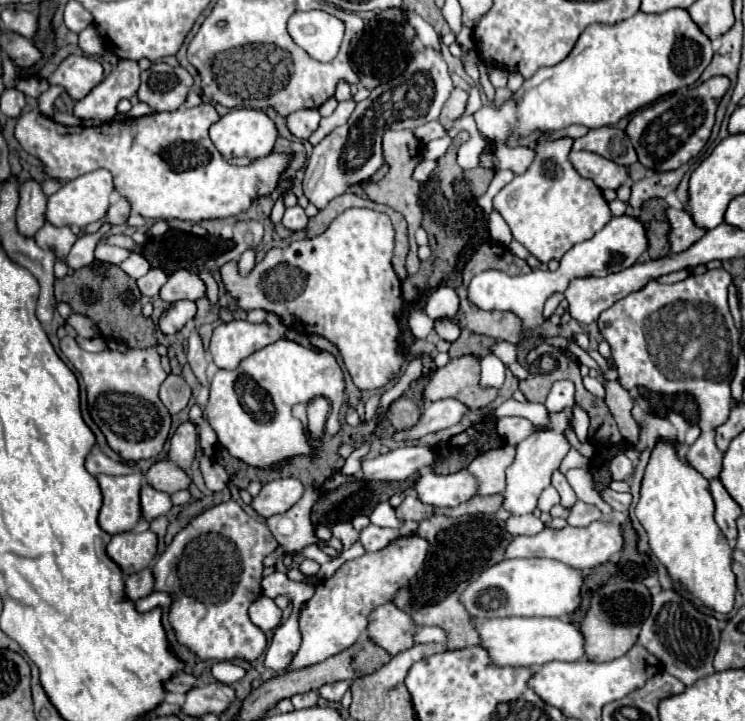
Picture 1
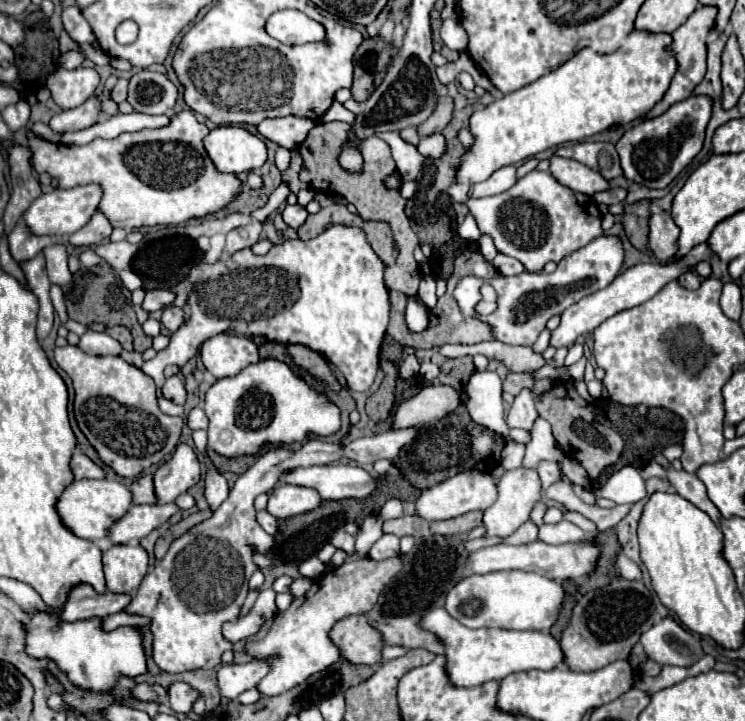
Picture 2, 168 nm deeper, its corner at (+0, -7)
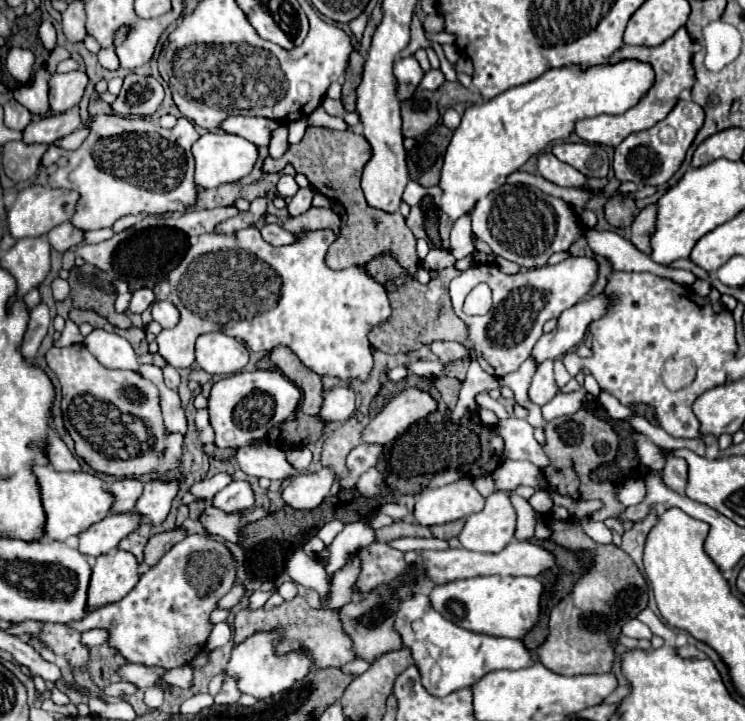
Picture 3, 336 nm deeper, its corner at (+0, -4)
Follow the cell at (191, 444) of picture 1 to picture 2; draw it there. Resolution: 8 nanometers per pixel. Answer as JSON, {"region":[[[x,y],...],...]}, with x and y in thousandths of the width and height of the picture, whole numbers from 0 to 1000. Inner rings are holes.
{"region":[[[239,616],[231,635],[207,655],[207,677],[212,699],[234,696],[266,666],[268,666],[268,641],[260,621],[252,616]]]}

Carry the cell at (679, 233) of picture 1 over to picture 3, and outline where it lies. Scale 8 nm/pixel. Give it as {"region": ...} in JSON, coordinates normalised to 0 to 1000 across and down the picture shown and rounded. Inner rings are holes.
{"region":[[[870,284],[859,290],[859,295],[851,301],[846,312],[846,337],[867,354],[872,351],[872,326],[878,323],[878,307],[881,307],[881,284]]]}

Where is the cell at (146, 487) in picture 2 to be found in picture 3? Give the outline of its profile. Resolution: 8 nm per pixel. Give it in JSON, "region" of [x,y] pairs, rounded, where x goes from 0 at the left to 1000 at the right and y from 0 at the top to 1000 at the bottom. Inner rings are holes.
{"region":[[[158,664],[145,673],[145,684],[150,684],[150,712],[172,712],[177,709],[180,698],[191,687],[191,670],[185,664]]]}

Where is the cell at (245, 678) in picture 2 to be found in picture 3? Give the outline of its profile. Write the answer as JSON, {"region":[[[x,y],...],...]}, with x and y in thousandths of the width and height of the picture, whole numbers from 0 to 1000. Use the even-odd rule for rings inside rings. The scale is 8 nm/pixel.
{"region":[[[303,939],[298,958],[290,964],[290,975],[293,978],[314,978],[314,975],[319,975],[319,969],[322,969],[322,958],[317,953],[317,942]]]}

